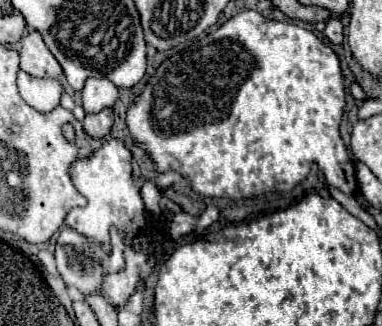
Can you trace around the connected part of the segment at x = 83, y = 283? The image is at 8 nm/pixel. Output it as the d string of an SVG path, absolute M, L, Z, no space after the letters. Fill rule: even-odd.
M65 227L61 231L61 235L57 239L57 247L55 247L57 269L59 269L61 277L65 279L65 283L77 287L83 295L99 293L103 273L105 271L121 271L125 267L125 261L123 261L123 235L119 235L117 231L111 231L111 245L113 245L113 251L109 255L105 255L97 245L89 243L83 235L79 235L77 231Z

